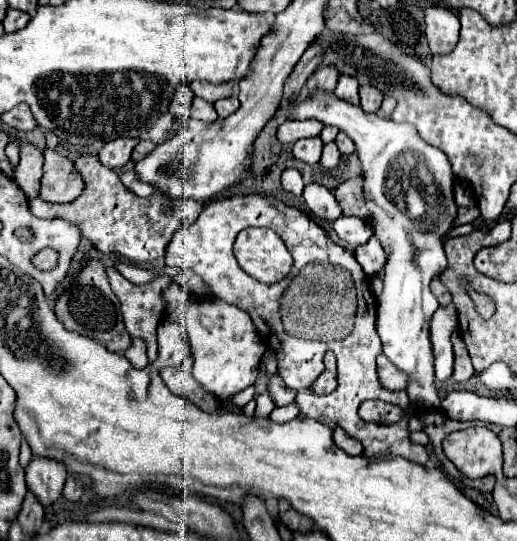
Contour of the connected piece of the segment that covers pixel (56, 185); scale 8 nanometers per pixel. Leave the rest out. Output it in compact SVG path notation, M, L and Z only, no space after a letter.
M50 132L44 150L44 176L42 176L40 198L44 202L66 204L80 196L84 184L82 176L74 168L74 162L60 156L54 148L56 148L56 136Z

